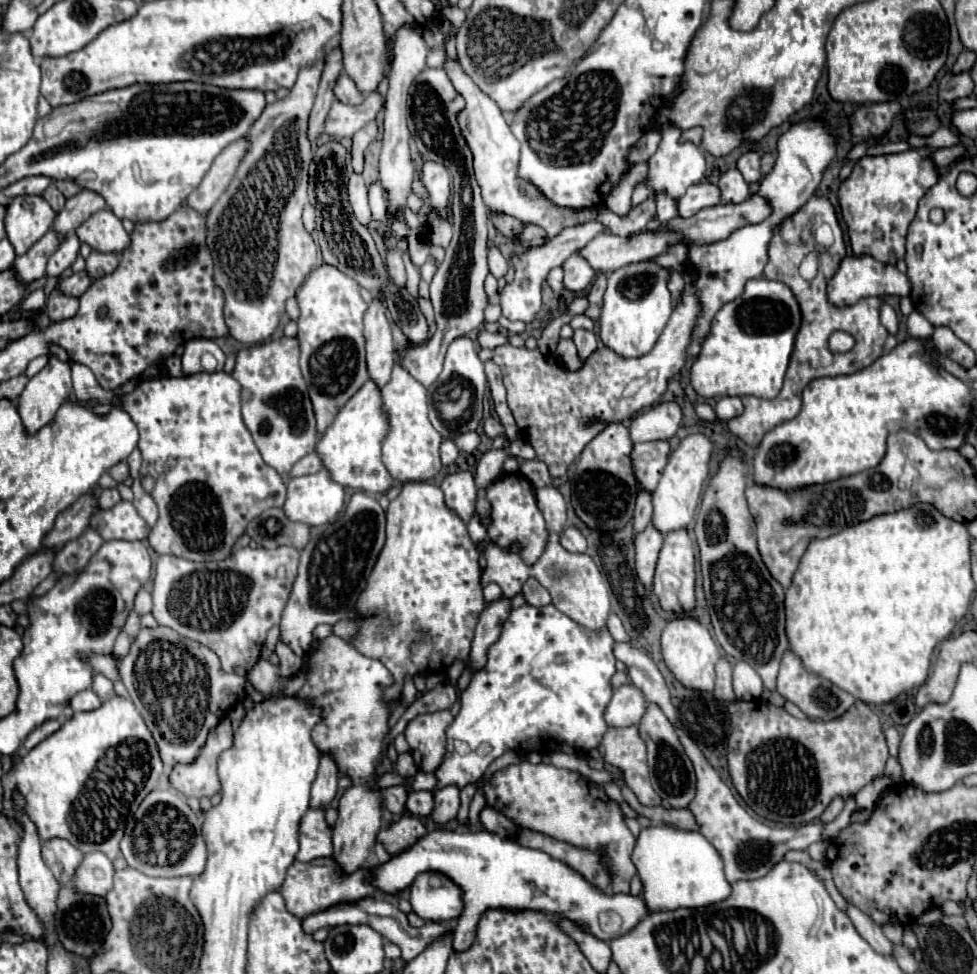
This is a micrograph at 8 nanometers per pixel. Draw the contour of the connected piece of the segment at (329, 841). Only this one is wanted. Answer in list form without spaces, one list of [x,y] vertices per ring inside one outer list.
[[[311,808],[303,820],[299,830],[301,848],[297,852],[299,862],[309,862],[315,858],[333,856],[333,828],[327,824],[321,808]]]

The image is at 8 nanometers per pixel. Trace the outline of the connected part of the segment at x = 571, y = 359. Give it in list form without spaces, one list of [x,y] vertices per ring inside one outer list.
[[[559,340],[555,354],[569,370],[581,370],[581,360],[577,356],[577,348],[575,348],[573,340]]]

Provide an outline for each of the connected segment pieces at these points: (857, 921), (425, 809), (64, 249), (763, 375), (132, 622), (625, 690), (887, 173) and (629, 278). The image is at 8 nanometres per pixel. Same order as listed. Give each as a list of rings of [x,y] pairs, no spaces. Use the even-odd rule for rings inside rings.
[[[847,902],[845,914],[851,918],[855,930],[857,930],[857,932],[859,932],[879,954],[893,956],[893,944],[883,936],[879,924],[875,924],[865,912],[861,912],[861,910],[859,910],[857,906],[853,906],[851,902]]]
[[[411,792],[407,798],[407,810],[413,816],[429,816],[433,812],[433,792]]]
[[[69,232],[59,244],[57,252],[47,262],[47,276],[59,276],[75,262],[77,254],[79,254],[79,238],[73,232]]]
[[[753,278],[733,302],[727,302],[713,318],[711,330],[691,366],[691,384],[703,398],[759,396],[775,398],[783,386],[801,312],[793,292],[777,280]]]
[[[131,612],[131,614],[129,614],[129,618],[127,618],[127,622],[125,622],[125,632],[127,632],[127,634],[129,634],[129,638],[133,640],[133,638],[139,634],[139,630],[141,630],[139,616],[137,616],[135,612]]]
[[[625,684],[613,694],[613,700],[605,710],[605,722],[617,728],[637,724],[645,714],[645,706],[647,700],[643,692],[637,690],[633,684]]]
[[[911,148],[885,156],[863,156],[851,176],[839,188],[839,204],[847,222],[853,252],[873,256],[879,262],[895,264],[905,256],[905,234],[915,218],[919,198],[939,180],[929,160],[931,148]]]
[[[651,260],[629,264],[609,274],[603,312],[599,320],[599,336],[607,348],[625,358],[637,358],[647,354],[655,346],[673,310],[671,292],[667,288],[669,278],[671,270]]]

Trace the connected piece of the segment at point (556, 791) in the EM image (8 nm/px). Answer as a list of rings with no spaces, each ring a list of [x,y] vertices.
[[[527,760],[511,764],[491,776],[485,784],[487,806],[499,810],[507,818],[515,820],[523,828],[547,834],[557,840],[565,840],[579,848],[605,846],[609,852],[609,870],[613,872],[613,892],[627,892],[631,878],[637,874],[631,852],[635,848],[635,836],[623,822],[621,808],[609,800],[609,796],[593,784],[589,778],[555,768],[549,764],[531,764]]]

